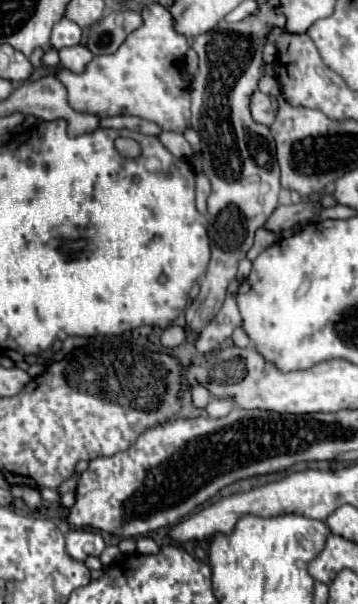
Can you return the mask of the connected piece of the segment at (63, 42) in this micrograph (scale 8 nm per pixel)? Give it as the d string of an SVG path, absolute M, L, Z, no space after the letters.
M62 19L54 25L52 29L52 37L50 37L50 45L54 49L62 49L62 47L72 47L78 45L82 37L82 29L78 25L74 25L74 21L70 19Z

